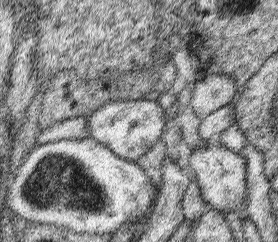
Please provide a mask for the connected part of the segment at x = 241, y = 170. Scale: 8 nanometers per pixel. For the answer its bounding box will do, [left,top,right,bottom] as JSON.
[190,141,249,213]

